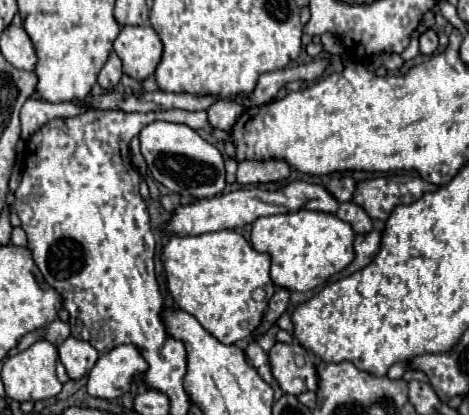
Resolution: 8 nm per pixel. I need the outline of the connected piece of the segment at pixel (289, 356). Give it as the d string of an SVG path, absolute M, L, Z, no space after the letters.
M277 342L269 352L273 376L277 378L281 390L285 394L295 394L295 396L309 392L309 390L317 390L317 364L315 360L311 362L307 358L307 362L299 366L297 348L299 348L297 344Z

